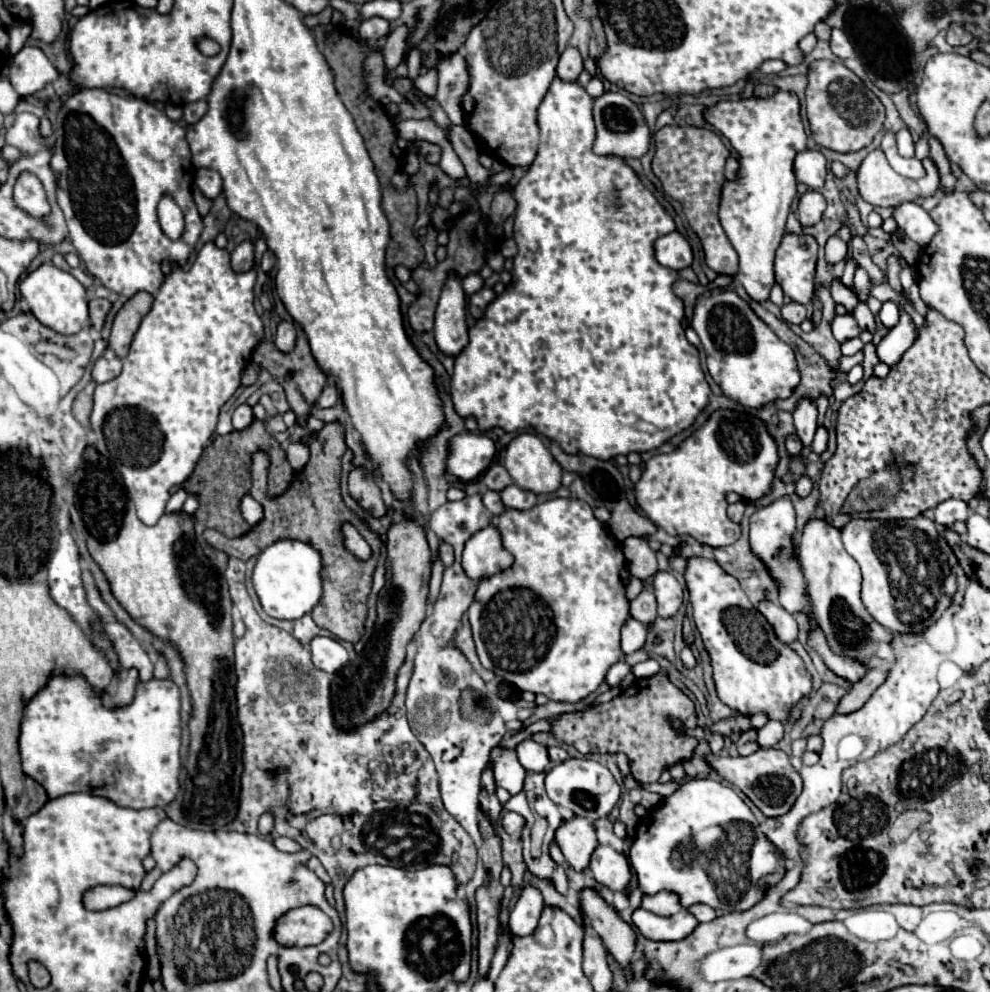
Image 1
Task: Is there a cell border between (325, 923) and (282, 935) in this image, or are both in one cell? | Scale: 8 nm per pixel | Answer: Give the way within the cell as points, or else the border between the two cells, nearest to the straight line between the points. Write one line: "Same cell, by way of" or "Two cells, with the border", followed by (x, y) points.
Same cell, by way of (303, 930)

